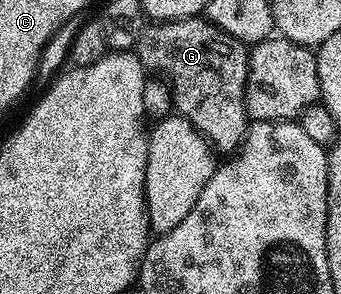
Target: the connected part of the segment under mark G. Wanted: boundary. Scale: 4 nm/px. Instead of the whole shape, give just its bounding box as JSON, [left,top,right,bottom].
[136,17,248,153]

